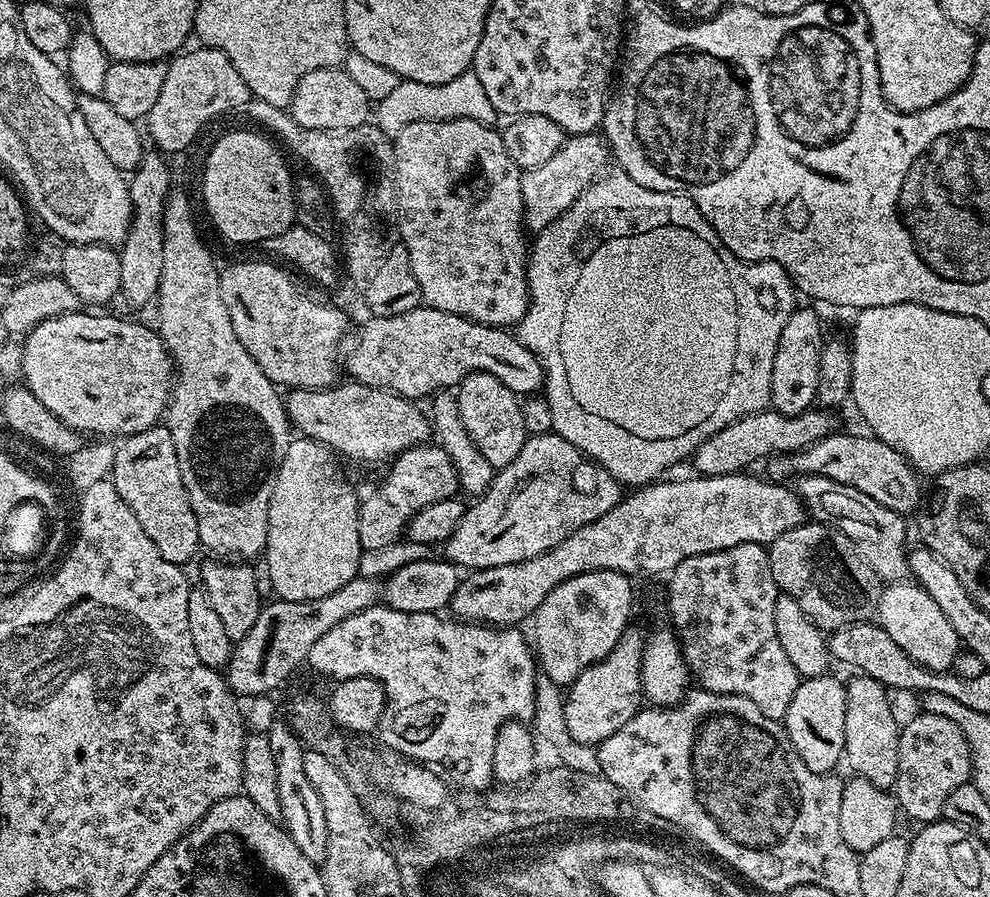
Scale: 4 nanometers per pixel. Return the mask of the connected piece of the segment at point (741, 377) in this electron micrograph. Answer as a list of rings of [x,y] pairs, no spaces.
[[[615,174],[616,176],[605,175],[603,178],[590,185],[579,198],[563,212],[556,221],[550,226],[546,226],[535,237],[534,243],[530,248],[528,257],[528,309],[526,314],[520,320],[518,325],[518,335],[520,344],[526,346],[526,350],[530,350],[542,362],[544,367],[544,388],[546,389],[546,399],[550,406],[550,418],[552,419],[552,431],[556,432],[562,438],[566,438],[566,442],[570,442],[579,452],[584,453],[589,460],[595,460],[601,468],[604,468],[612,475],[613,478],[622,486],[643,486],[659,481],[665,475],[667,468],[672,468],[675,464],[680,464],[689,459],[698,446],[702,446],[702,442],[706,442],[706,438],[710,438],[714,434],[718,434],[718,430],[722,430],[726,426],[733,424],[735,420],[740,420],[744,416],[749,416],[755,412],[765,411],[771,405],[772,395],[770,394],[770,374],[774,374],[774,350],[778,350],[778,334],[782,334],[783,328],[786,327],[786,318],[790,318],[790,314],[797,307],[798,293],[792,283],[791,278],[786,274],[786,270],[782,266],[778,266],[778,262],[770,262],[764,260],[760,264],[749,264],[746,260],[739,260],[734,254],[730,254],[728,247],[724,245],[724,238],[711,226],[708,225],[708,219],[704,217],[693,200],[687,196],[680,195],[679,192],[659,192],[658,190],[646,190],[646,186],[638,186],[638,182],[634,182],[626,175]]]

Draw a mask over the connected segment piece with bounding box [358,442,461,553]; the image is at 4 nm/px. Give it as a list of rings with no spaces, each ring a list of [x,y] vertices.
[[[425,442],[408,448],[402,455],[391,461],[388,473],[384,481],[369,494],[359,501],[360,513],[358,514],[358,542],[365,553],[380,552],[388,548],[399,536],[405,535],[408,523],[415,518],[426,506],[434,506],[434,502],[453,499],[461,491],[458,482],[458,470],[454,470],[454,462],[450,460],[450,454],[436,442]]]

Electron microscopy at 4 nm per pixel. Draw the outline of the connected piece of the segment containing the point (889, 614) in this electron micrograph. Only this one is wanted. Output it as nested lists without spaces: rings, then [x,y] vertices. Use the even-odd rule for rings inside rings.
[[[892,582],[881,587],[875,619],[880,628],[894,638],[894,643],[906,650],[911,660],[932,672],[949,671],[962,650],[958,634],[954,634],[954,626],[950,626],[938,602],[915,582]]]

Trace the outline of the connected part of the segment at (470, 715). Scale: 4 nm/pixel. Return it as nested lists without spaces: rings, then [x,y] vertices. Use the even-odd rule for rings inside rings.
[[[381,602],[326,630],[310,646],[306,664],[318,675],[329,676],[332,682],[350,678],[377,680],[384,687],[385,698],[379,743],[408,760],[439,766],[448,772],[453,769],[464,772],[465,779],[479,787],[488,781],[500,728],[511,720],[531,721],[535,714],[538,661],[520,631],[516,626],[497,628],[449,618],[439,612],[403,612]]]

